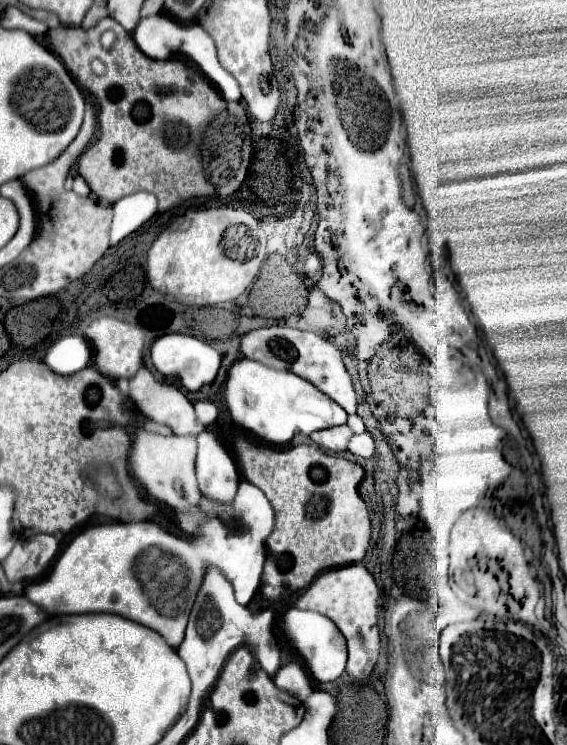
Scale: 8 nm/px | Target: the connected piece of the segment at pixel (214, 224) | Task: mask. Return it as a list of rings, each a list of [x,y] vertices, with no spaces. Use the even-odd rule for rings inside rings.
[[[241,208],[189,210],[167,226],[147,252],[147,280],[161,292],[185,296],[197,306],[213,306],[235,300],[249,290],[267,258],[265,242],[259,242],[259,222]]]

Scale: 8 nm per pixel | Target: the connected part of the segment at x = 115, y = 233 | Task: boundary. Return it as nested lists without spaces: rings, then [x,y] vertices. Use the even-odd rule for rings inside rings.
[[[135,192],[121,198],[115,206],[115,216],[111,224],[111,246],[135,232],[143,222],[147,222],[157,212],[157,198],[151,192]]]

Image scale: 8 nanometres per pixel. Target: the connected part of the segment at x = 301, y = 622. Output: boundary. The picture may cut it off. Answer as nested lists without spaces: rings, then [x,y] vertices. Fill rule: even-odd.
[[[289,608],[285,614],[279,616],[275,626],[281,630],[281,634],[289,640],[289,644],[305,660],[309,672],[311,672],[311,662],[313,662],[313,678],[317,682],[333,682],[345,672],[345,662],[347,662],[345,638],[329,618],[323,618],[323,614],[313,612],[313,610]]]

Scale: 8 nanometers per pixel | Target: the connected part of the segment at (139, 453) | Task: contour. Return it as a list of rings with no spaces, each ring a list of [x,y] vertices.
[[[137,428],[129,452],[129,466],[133,478],[145,488],[145,492],[153,500],[163,502],[173,510],[185,512],[197,506],[201,500],[201,492],[197,488],[197,478],[195,478],[195,454],[197,454],[197,442],[193,436],[175,436],[175,434],[161,436],[145,428]]]

